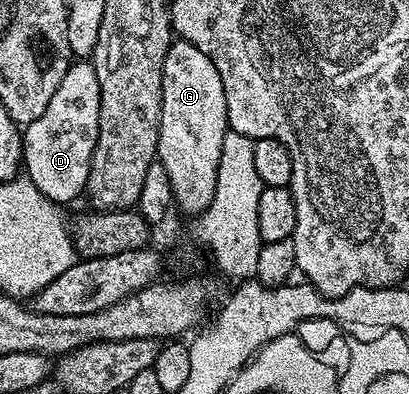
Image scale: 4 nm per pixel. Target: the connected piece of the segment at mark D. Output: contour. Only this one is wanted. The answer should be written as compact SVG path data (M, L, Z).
M70 62L59 89L51 97L47 109L40 117L35 117L23 131L23 171L30 181L49 200L58 205L69 203L72 199L82 198L87 177L91 169L91 157L95 153L95 141L99 137L99 77L95 77L92 62Z

